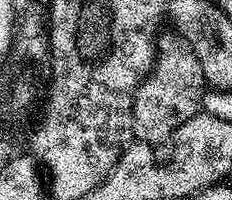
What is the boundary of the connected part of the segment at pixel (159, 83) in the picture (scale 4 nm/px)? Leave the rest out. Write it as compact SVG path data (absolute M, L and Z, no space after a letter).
M180 47L169 48L166 52L164 49L158 55L153 71L137 87L137 93L133 99L133 135L140 143L154 146L164 145L176 137L179 126L183 126L183 122L187 122L187 118L195 118L195 114L202 111L201 103L207 91L203 66L199 66L197 56L189 51L188 47Z

